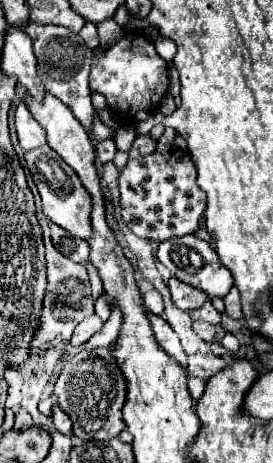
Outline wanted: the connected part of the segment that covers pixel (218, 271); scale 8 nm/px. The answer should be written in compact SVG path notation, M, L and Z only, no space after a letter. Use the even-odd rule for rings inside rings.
M195 235L171 237L167 241L161 241L159 249L157 249L157 257L177 279L181 279L187 285L193 285L197 289L203 289L209 297L225 297L229 293L229 289L233 287L233 275L231 275L231 271L225 269L225 265L221 265L219 255L211 247L211 243L207 243ZM175 245L187 245L191 249L195 249L203 257L203 267L197 269L195 273L187 273L185 269L177 267L171 261L171 249Z

